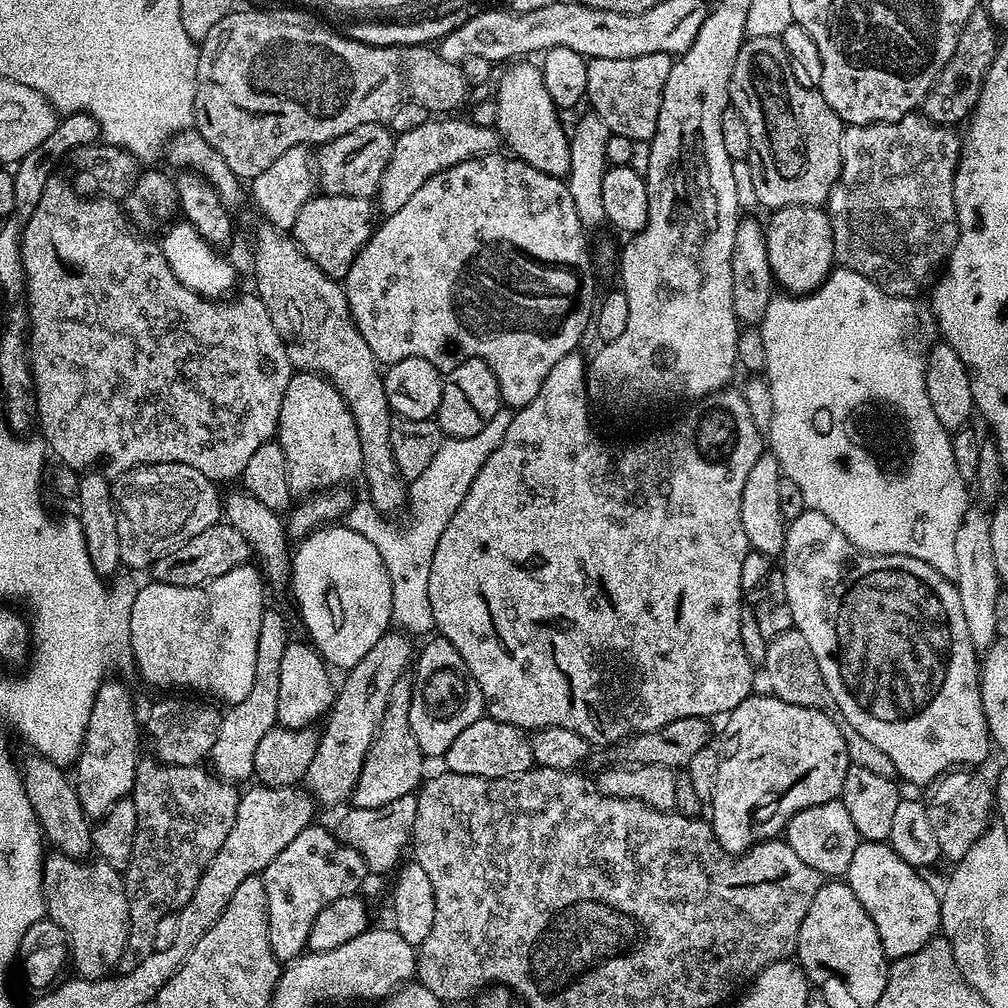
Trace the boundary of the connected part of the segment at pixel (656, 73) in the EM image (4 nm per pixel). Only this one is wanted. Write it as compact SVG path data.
M665 52L646 54L638 58L591 58L586 70L586 97L591 111L606 122L614 136L630 138L634 142L651 141L656 133L660 95L672 69L673 57Z

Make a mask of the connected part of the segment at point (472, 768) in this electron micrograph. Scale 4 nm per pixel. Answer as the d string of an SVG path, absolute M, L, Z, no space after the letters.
M482 718L466 726L466 730L462 730L462 734L458 734L454 742L450 742L450 750L444 752L442 763L447 771L454 774L470 774L482 778L510 778L533 767L532 742L529 733L523 728L491 718Z

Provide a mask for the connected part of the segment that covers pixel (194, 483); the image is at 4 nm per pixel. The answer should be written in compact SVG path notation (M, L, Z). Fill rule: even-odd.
M137 464L111 481L118 514L120 563L126 569L151 569L158 558L166 558L202 530L221 523L222 492L202 470L181 464Z

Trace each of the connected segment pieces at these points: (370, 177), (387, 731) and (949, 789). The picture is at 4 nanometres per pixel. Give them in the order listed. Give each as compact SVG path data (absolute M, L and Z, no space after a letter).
M384 124L358 126L358 130L350 130L350 134L342 134L328 144L319 145L314 156L319 191L329 196L375 197L393 150L393 133Z
M403 676L394 682L390 696L386 700L386 714L382 714L382 722L376 729L376 737L372 740L370 750L366 754L366 762L362 762L362 774L358 774L358 782L350 797L351 807L386 806L394 802L394 798L413 795L419 789L422 777L425 775L426 757L414 738L414 730L410 730L411 701L411 679Z
M949 770L927 789L928 796L923 797L926 814L930 814L930 826L938 838L938 850L945 861L948 859L949 862L955 862L966 858L970 846L974 846L974 842L978 842L978 838L982 838L982 834L990 827L988 815L991 817L994 812L994 788L976 772L979 771Z

